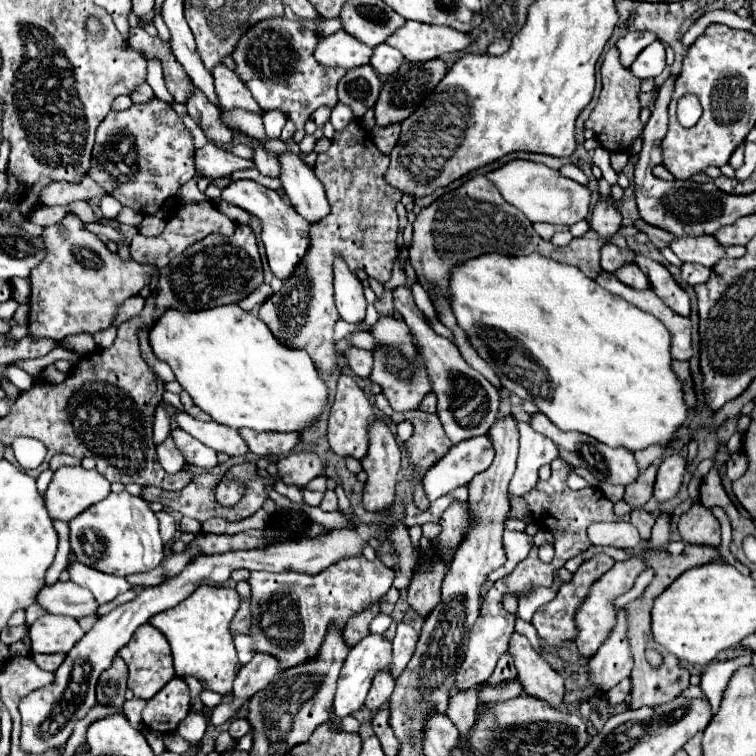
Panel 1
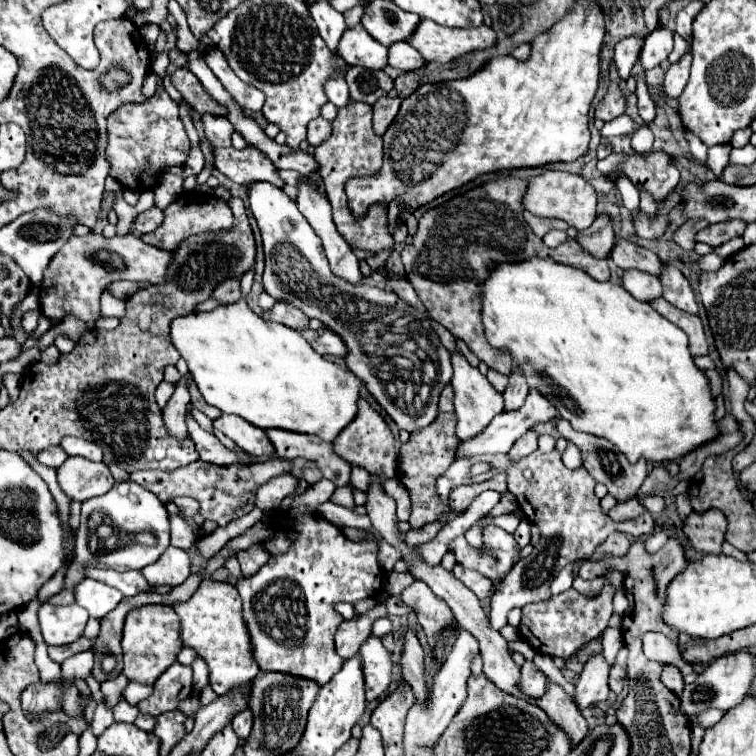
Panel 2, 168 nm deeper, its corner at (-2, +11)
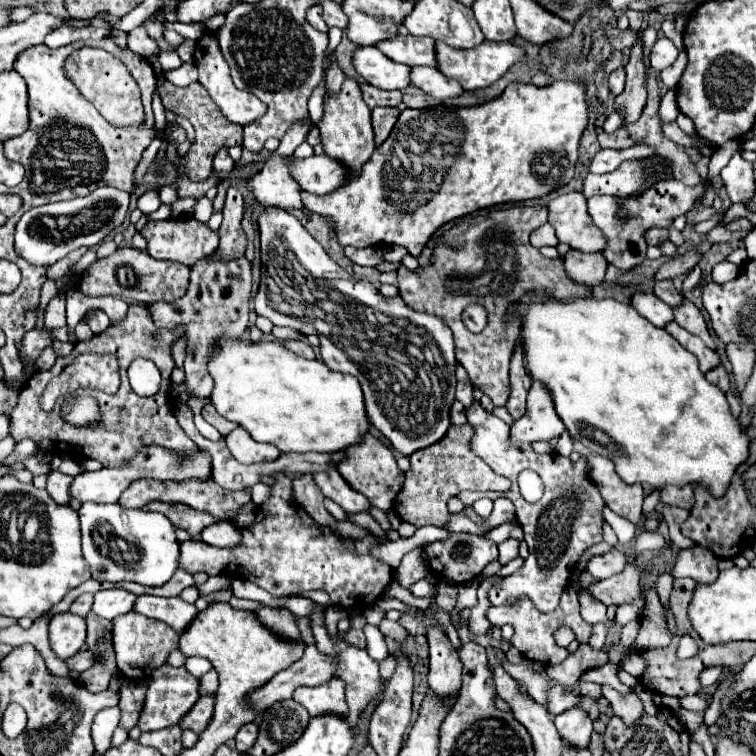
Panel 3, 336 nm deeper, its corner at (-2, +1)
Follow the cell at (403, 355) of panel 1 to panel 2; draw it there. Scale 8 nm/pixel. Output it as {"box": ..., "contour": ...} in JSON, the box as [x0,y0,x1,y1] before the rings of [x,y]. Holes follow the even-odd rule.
{"box":[249,183,453,433],"contour":[[[269,183],[249,185],[249,203],[251,203],[251,213],[257,219],[265,249],[263,291],[269,293],[275,301],[285,301],[287,305],[301,309],[307,317],[319,319],[321,323],[325,323],[325,329],[337,333],[343,339],[347,347],[347,357],[345,357],[347,367],[365,383],[367,391],[387,411],[387,415],[397,423],[399,429],[415,433],[431,425],[439,415],[437,409],[439,395],[443,387],[451,381],[453,367],[451,367],[451,353],[441,345],[437,333],[431,327],[429,317],[417,311],[415,307],[407,305],[393,291],[379,289],[365,281],[349,283],[341,277],[335,277],[329,269],[325,251],[321,249],[321,239],[313,233],[313,227],[299,213],[297,203],[289,199],[283,193],[283,189]]]}

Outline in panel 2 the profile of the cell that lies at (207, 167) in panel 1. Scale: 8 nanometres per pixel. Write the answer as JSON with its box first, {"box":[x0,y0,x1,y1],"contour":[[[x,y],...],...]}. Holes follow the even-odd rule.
{"box":[215,147,285,189],"contour":[[[233,147],[215,149],[215,167],[231,181],[245,187],[255,181],[269,181],[279,189],[285,187],[285,181],[279,177],[279,171],[271,159],[255,147],[247,147],[243,151]]]}

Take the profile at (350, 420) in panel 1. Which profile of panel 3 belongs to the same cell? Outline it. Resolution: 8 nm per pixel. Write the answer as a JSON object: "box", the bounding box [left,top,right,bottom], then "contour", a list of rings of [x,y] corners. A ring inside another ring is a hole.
{"box":[337,433,403,511],"contour":[[[365,433],[361,443],[347,447],[345,459],[337,465],[337,469],[353,489],[361,491],[371,501],[371,505],[375,505],[383,511],[393,507],[397,491],[401,489],[401,483],[403,483],[403,471],[397,467],[397,461],[395,461],[391,449],[385,447],[377,437],[373,437],[371,433]]]}

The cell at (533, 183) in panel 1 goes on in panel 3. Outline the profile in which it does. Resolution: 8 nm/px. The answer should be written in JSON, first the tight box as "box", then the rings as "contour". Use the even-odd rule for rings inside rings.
{"box":[547,191,605,253],"contour":[[[571,191],[571,193],[565,193],[565,195],[559,195],[559,197],[551,199],[547,207],[549,207],[549,225],[555,229],[557,239],[561,243],[567,243],[567,245],[571,245],[571,247],[575,247],[579,251],[585,251],[585,253],[605,249],[605,237],[603,237],[601,229],[589,217],[585,195]]]}

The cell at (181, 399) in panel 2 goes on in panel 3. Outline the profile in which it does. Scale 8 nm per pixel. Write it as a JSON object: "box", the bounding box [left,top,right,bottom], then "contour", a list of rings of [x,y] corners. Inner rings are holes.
{"box":[149,257,251,399],"contour":[[[245,257],[235,261],[209,261],[201,259],[191,267],[191,285],[187,293],[173,303],[153,303],[149,311],[157,327],[175,329],[185,323],[187,337],[187,357],[185,357],[185,385],[189,397],[205,399],[211,395],[213,379],[207,373],[205,361],[209,349],[219,341],[221,335],[241,337],[249,325],[249,299],[251,299],[251,265]]]}

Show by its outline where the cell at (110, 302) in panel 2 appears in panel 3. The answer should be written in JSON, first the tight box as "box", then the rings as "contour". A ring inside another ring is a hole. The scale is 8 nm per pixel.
{"box":[89,311,111,333],"contour":[[[97,311],[97,313],[89,319],[89,327],[91,327],[93,333],[105,331],[109,325],[111,325],[111,321],[109,321],[109,317],[107,317],[103,311]]]}

